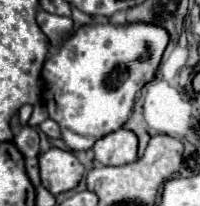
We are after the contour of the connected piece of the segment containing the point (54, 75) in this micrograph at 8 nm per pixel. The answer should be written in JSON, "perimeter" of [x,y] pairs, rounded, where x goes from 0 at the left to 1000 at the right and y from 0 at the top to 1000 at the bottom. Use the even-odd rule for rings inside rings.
{"perimeter":[[[540,102],[420,121],[290,218],[210,335],[240,432],[220,490],[250,578],[300,607],[310,675],[360,733],[450,723],[500,665],[630,597],[680,451],[770,383],[830,218],[840,160],[790,121],[650,112],[580,131]]]}

